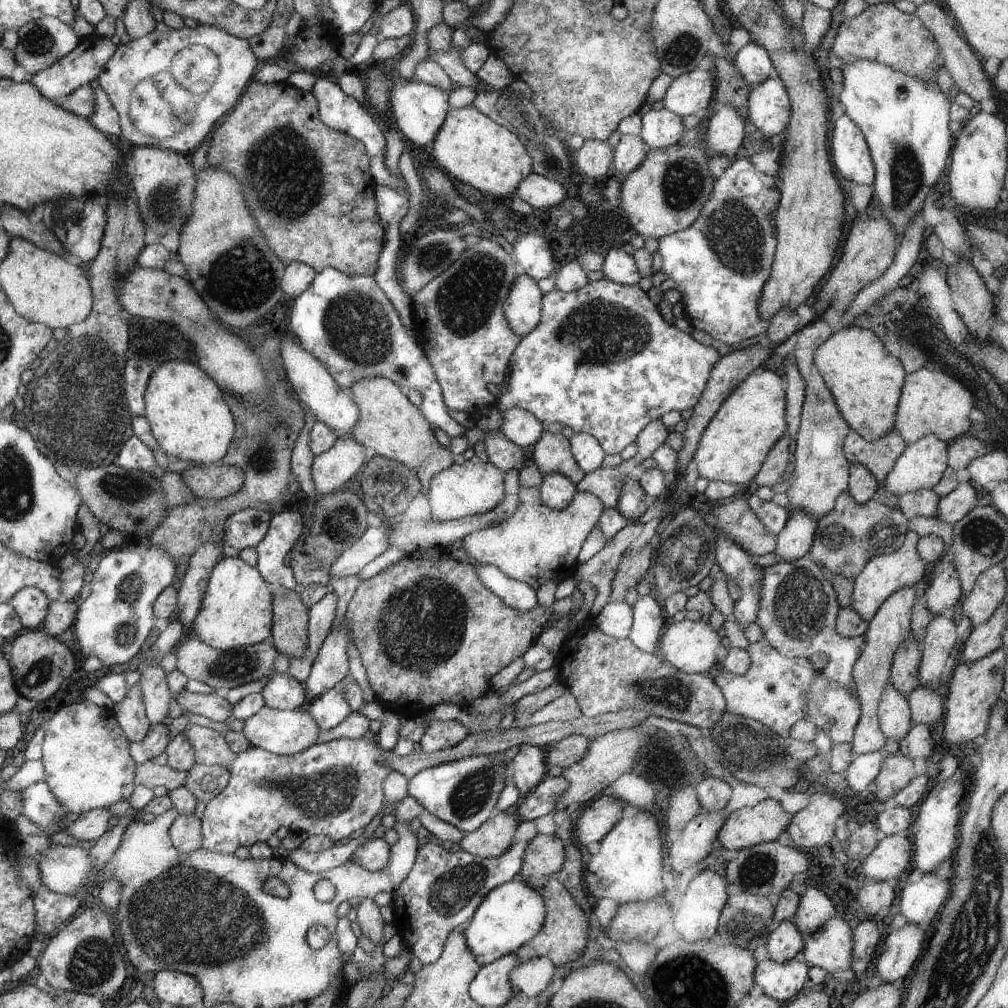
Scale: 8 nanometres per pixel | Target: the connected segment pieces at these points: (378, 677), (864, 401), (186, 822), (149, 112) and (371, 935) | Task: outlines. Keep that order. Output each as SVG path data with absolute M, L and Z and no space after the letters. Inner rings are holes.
M449 548L415 550L397 564L377 576L363 580L355 590L343 620L351 626L351 640L361 656L367 672L367 682L375 700L393 704L401 718L427 716L437 704L457 704L469 710L473 700L479 700L491 690L489 678L527 652L537 642L539 634L553 626L551 608L509 608L497 598L477 576L473 564L463 564L449 554Z
M857 326L839 328L813 352L813 362L851 430L869 444L891 434L907 372L899 358L893 358L873 332Z
M177 816L169 826L169 836L173 842L173 848L181 854L189 854L201 848L203 836L201 836L201 820L195 816Z
M161 22L161 24L155 24L155 28L147 36L143 36L139 40L131 40L127 44L119 44L115 48L113 56L107 60L107 64L101 66L101 74L97 76L97 82L99 82L101 90L107 94L107 98L111 100L111 106L115 108L115 112L119 114L121 136L127 142L131 142L133 146L139 146L139 148L169 148L171 152L181 152L185 156L189 152L193 154L203 144L203 138L207 136L211 126L217 122L217 118L221 118L227 110L233 110L241 90L245 90L247 82L253 80L253 74L257 72L259 66L261 66L261 62L253 54L247 40L237 38L237 36L217 28L217 26L197 24L195 28L185 28L183 26L179 30L173 30L173 28L169 28L169 26L165 26ZM191 44L201 44L201 46L213 50L213 54L219 58L219 72L217 72L217 78L215 78L213 86L207 92L199 94L199 96L187 92L169 74L171 58L181 48L191 46Z
M363 898L359 906L355 908L357 918L355 918L355 930L369 938L375 946L381 946L385 942L385 922L379 916L379 908L371 898Z

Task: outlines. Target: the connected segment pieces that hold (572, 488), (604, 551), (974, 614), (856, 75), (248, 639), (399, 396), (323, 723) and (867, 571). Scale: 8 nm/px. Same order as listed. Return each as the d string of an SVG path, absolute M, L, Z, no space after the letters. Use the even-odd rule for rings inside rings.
M547 474L537 490L545 506L553 510L565 510L577 492L577 486L563 474Z
M651 520L647 524L627 524L609 542L605 542L605 546L595 556L591 556L585 564L577 566L577 580L591 582L597 590L597 598L589 612L591 618L597 616L609 600L611 578L615 576L615 568L621 560L621 554L625 550L639 550L649 544L651 536L655 534L655 528L657 520Z
M1001 564L987 568L975 582L973 590L963 598L961 612L967 616L973 626L981 626L981 622L987 622L991 614L997 610L999 604L1003 604L1007 598L1007 576L1005 568Z
M847 62L841 74L843 84L839 86L837 100L845 116L859 126L875 166L871 204L879 208L881 216L895 232L899 248L907 222L923 212L921 208L927 192L931 188L939 190L937 184L943 178L941 174L949 168L949 150L953 146L949 132L951 102L939 92L937 82L927 84L877 62Z
M221 558L209 576L201 612L191 628L191 634L215 650L229 652L261 644L269 638L269 630L273 630L273 626L267 580L255 566L249 566L239 558Z
M365 378L347 388L347 392L359 408L359 422L349 432L351 440L359 442L363 448L373 450L375 456L383 456L393 462L401 462L411 470L417 470L417 478L421 478L423 490L431 484L435 474L451 466L449 452L433 438L427 418L409 402L409 398L405 398L395 382L383 378Z
M343 678L337 686L333 686L329 692L321 694L319 698L311 700L307 704L307 710L311 712L311 716L317 720L319 730L331 730L337 724L341 724L353 710L345 700L343 688L345 688L347 680Z
M907 532L905 534L905 544L899 548L899 550L895 550L893 554L889 554L889 556L875 556L875 558L871 558L867 564L865 564L865 568L853 578L855 582L853 582L853 594L851 594L851 608L865 620L865 622L869 622L875 614L877 614L877 610L879 610L879 606L891 596L891 594L895 594L897 590L903 590L903 588L915 588L915 584L923 578L923 574L925 574L925 564L927 562L923 562L921 560L921 556L919 556L919 550L917 550L917 542L921 540L921 536L917 536L915 532Z

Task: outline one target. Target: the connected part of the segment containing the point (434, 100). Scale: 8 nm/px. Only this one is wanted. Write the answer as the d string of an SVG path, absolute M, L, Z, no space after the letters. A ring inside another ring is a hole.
M397 80L397 82L391 82L389 110L391 110L391 118L393 118L395 126L401 132L401 138L407 142L409 148L429 148L451 110L449 92L435 88L431 84L425 84L425 82Z

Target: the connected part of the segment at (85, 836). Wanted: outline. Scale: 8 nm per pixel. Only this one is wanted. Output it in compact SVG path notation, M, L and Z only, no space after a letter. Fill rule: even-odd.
M97 808L81 814L75 822L71 822L65 832L77 840L97 840L109 830L109 818L113 814L109 808Z

